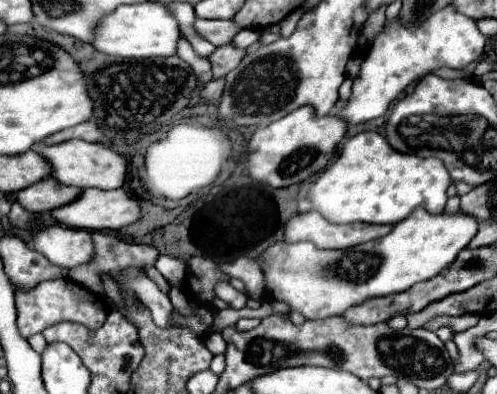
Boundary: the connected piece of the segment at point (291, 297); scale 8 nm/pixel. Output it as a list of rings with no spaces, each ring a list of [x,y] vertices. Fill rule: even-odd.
[[[418,207],[410,217],[394,225],[394,229],[382,239],[374,239],[340,251],[316,249],[310,241],[300,241],[292,245],[278,241],[262,253],[258,263],[264,271],[264,285],[274,299],[292,305],[292,311],[300,311],[306,319],[326,319],[342,315],[348,307],[358,305],[364,299],[400,293],[410,289],[414,283],[432,279],[456,259],[456,255],[474,239],[474,233],[478,233],[478,221],[474,221],[474,217],[466,217],[466,213],[462,211],[458,213],[444,211],[434,215],[428,213],[424,207]]]

